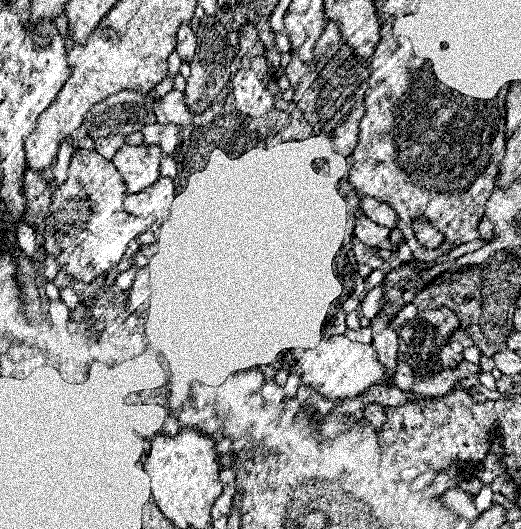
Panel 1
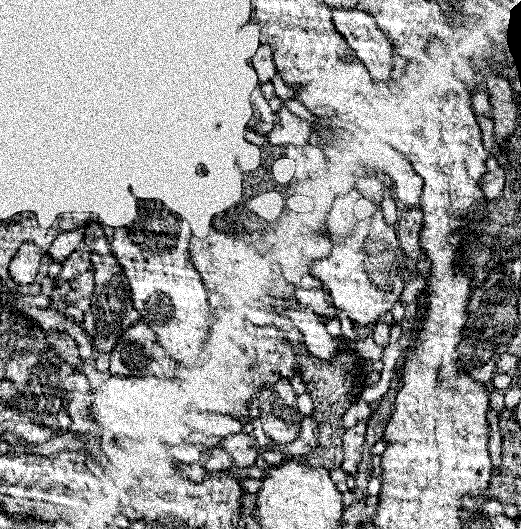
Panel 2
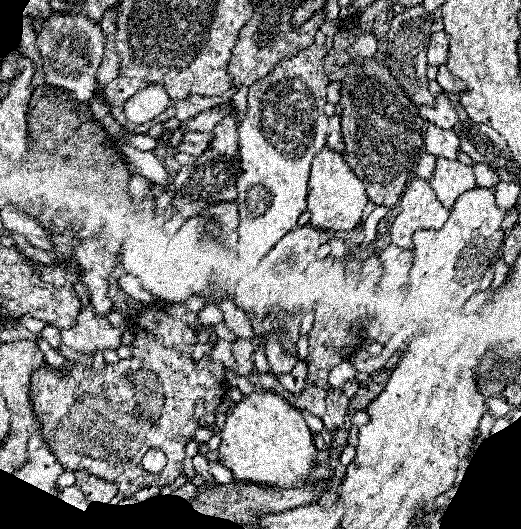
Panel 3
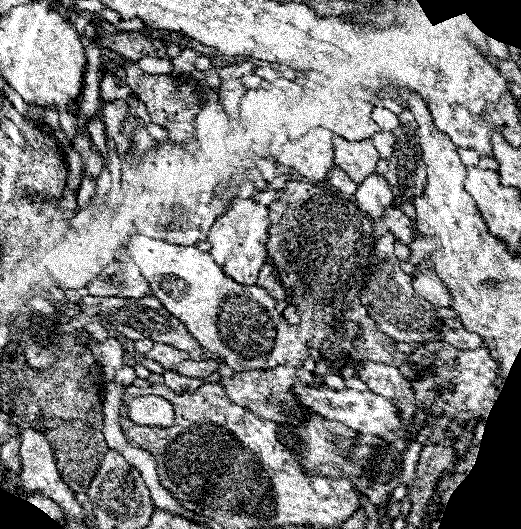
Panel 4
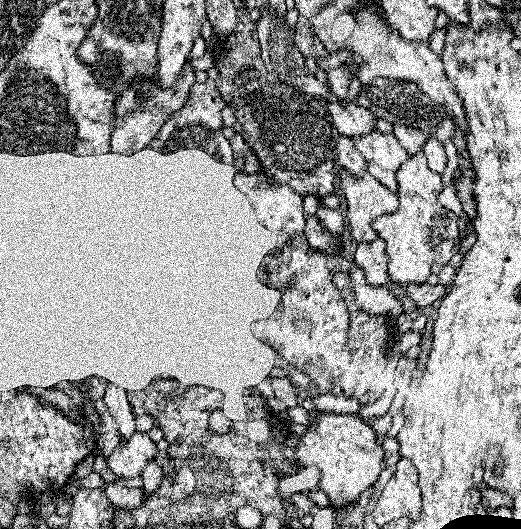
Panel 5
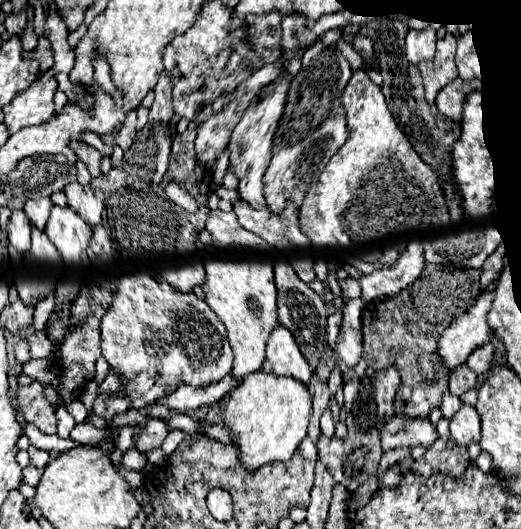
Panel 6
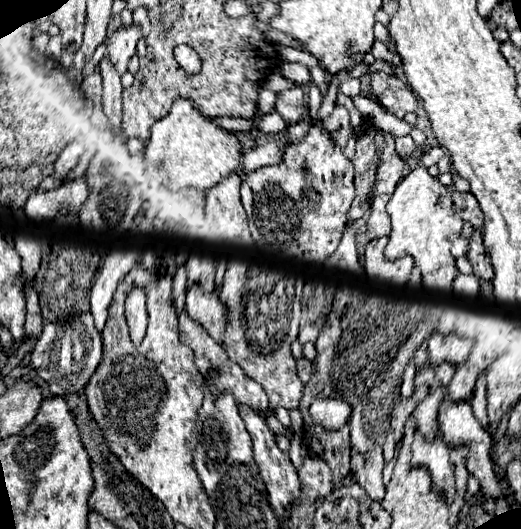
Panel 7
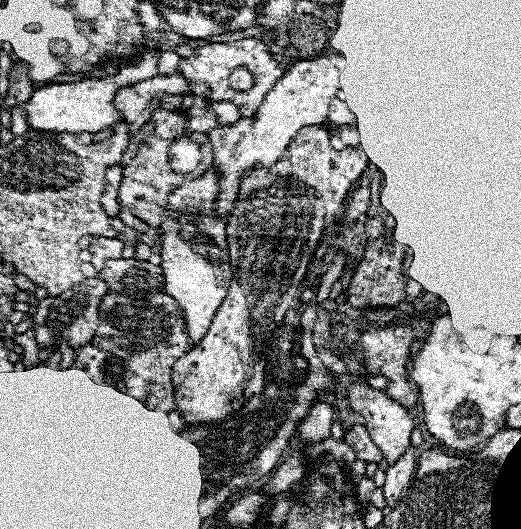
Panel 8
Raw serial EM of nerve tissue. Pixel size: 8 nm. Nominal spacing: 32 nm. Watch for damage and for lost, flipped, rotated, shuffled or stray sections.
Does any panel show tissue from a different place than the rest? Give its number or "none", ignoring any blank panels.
8

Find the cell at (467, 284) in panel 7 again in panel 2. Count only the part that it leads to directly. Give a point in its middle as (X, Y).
(371, 187)

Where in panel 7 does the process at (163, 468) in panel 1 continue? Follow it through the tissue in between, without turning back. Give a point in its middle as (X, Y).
(335, 23)

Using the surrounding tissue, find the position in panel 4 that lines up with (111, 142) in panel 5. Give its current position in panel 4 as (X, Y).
(230, 399)

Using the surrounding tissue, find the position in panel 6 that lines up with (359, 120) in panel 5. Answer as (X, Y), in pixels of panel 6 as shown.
(81, 198)

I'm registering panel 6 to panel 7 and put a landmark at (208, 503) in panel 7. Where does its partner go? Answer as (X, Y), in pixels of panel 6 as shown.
(346, 104)

